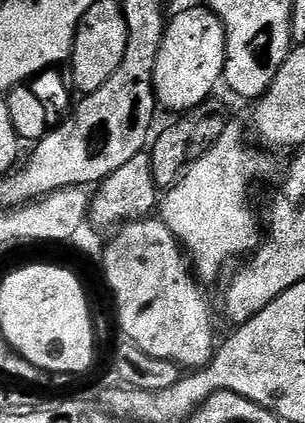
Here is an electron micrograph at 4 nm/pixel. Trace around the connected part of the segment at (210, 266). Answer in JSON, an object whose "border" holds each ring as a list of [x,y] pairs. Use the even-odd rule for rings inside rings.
{"border":[[[226,123],[219,142],[215,142],[203,158],[189,165],[185,175],[160,201],[159,218],[185,249],[202,281],[215,279],[228,260],[252,253],[258,243],[259,228],[257,232],[253,212],[245,203],[249,200],[249,183],[268,174],[269,160],[264,151],[253,148],[245,148],[245,136],[239,125]]]}

